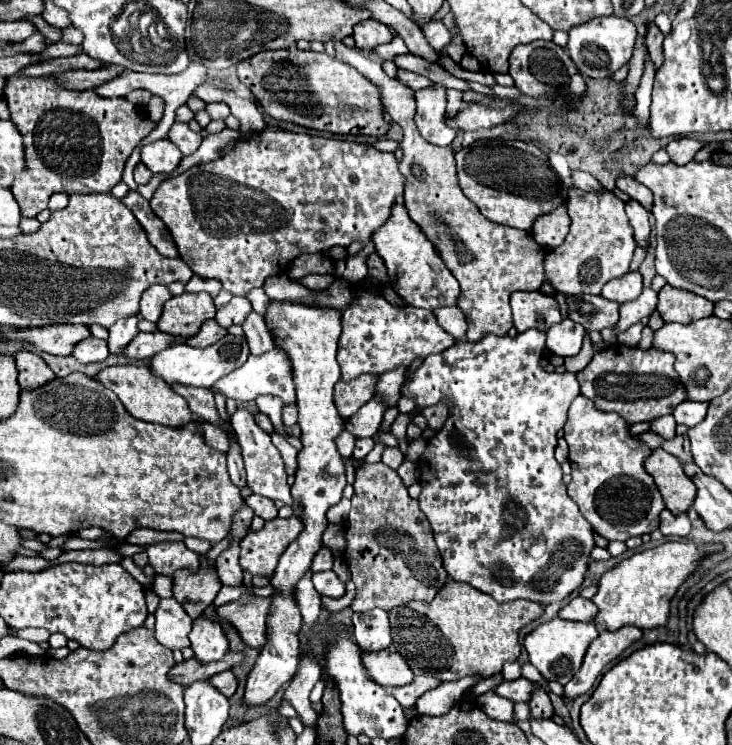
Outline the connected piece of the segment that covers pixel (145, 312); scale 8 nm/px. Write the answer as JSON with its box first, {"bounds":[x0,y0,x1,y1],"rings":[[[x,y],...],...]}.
{"bounds":[140,284,172,322],"rings":[[[164,284],[150,286],[148,290],[144,290],[142,300],[140,300],[140,316],[150,322],[158,322],[164,302],[170,298],[172,298],[172,294],[170,294],[168,286],[164,286]]]}

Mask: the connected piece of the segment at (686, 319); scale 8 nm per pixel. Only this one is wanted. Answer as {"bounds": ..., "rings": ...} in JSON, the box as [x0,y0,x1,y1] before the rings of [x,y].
{"bounds":[658,286,714,324],"rings":[[[664,286],[658,292],[658,312],[664,322],[680,322],[680,324],[690,324],[700,318],[706,318],[712,314],[714,302],[690,294],[688,290],[678,290],[674,286]]]}

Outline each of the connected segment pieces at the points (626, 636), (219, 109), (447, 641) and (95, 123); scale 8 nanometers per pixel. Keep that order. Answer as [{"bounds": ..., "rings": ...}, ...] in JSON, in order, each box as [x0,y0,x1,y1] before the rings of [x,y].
[{"bounds":[562,626,642,702],"rings":[[[622,626],[616,632],[602,630],[598,638],[588,646],[580,672],[574,674],[574,678],[564,686],[564,696],[562,696],[564,702],[572,702],[576,696],[588,692],[594,686],[596,678],[600,676],[602,668],[612,660],[616,660],[640,636],[642,630],[634,626]]]},{"bounds":[206,102,230,120],"rings":[[[216,102],[216,104],[206,104],[206,112],[210,114],[212,120],[226,120],[230,116],[230,108],[224,102]]]},{"bounds":[390,578,544,680],"rings":[[[452,578],[438,590],[432,602],[408,602],[406,606],[398,606],[390,610],[390,628],[392,628],[392,644],[406,658],[406,664],[414,674],[432,674],[440,680],[460,680],[470,674],[492,676],[502,670],[506,660],[516,660],[520,654],[518,632],[524,624],[538,618],[544,612],[538,602],[496,602],[494,598],[482,594],[466,582],[454,582]]]},{"bounds":[4,78,156,218],"rings":[[[8,78],[4,86],[4,98],[10,108],[10,120],[18,126],[26,146],[26,174],[18,174],[12,186],[12,194],[20,204],[20,212],[26,218],[34,218],[46,210],[48,198],[54,192],[64,194],[104,194],[110,192],[120,180],[126,160],[130,158],[136,144],[150,134],[156,126],[148,118],[140,118],[138,108],[126,98],[100,98],[92,90],[68,92],[62,86],[46,78]]]}]

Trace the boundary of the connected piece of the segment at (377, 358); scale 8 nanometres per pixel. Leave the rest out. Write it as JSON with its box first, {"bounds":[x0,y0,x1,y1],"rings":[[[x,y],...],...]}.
{"bounds":[338,286,456,382],"rings":[[[354,286],[350,306],[342,310],[342,340],[338,342],[338,362],[342,368],[340,380],[348,382],[362,374],[382,376],[388,370],[410,368],[416,358],[442,352],[456,342],[436,320],[430,310],[414,306],[394,306],[384,296],[372,294]]]}

